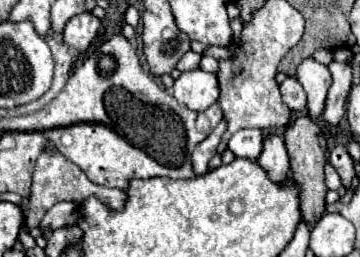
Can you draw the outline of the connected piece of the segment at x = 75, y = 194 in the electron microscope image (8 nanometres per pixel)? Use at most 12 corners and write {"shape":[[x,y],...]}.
{"shape":[[47,140],[37,158],[27,232],[57,202],[89,196],[111,208],[125,192],[101,188]]}

